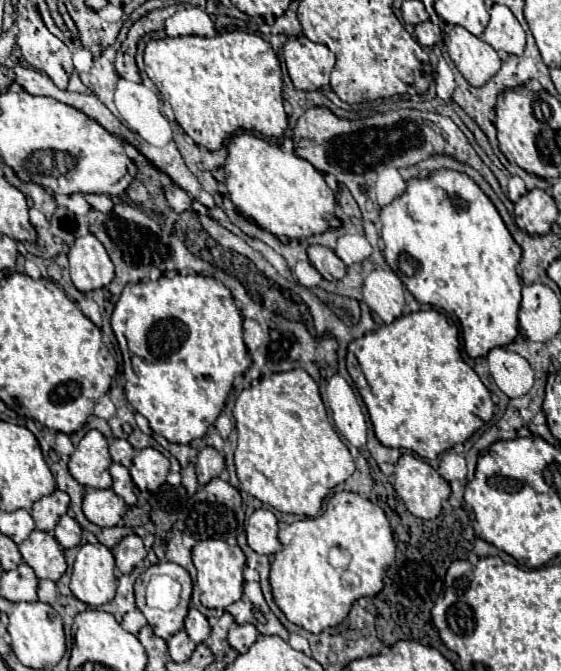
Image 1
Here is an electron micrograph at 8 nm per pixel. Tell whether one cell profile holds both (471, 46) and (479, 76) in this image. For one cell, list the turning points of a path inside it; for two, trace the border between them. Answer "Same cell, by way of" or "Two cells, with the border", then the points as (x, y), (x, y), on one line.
Same cell, by way of (475, 57)

